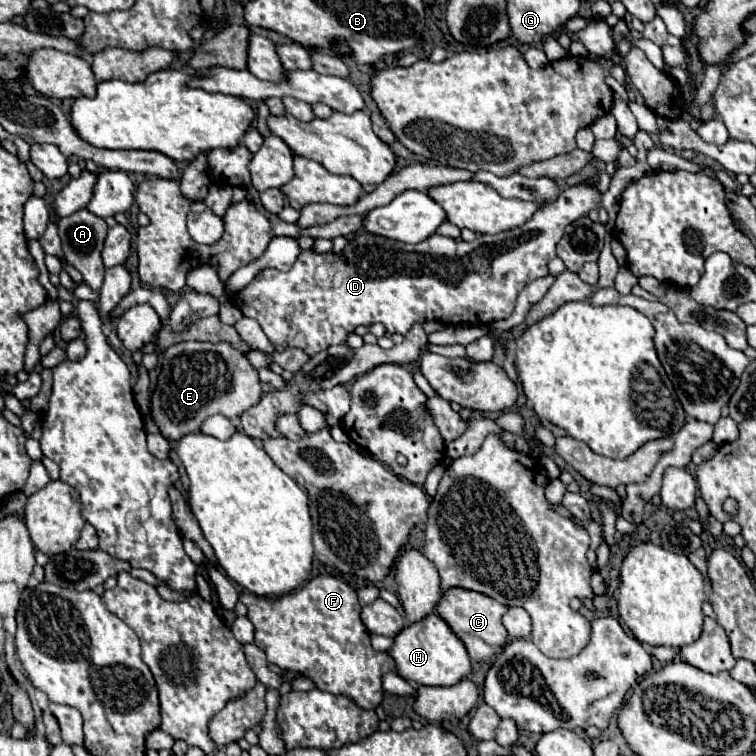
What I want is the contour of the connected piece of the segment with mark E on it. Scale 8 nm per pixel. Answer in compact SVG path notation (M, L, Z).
M180 342L168 346L162 358L162 372L152 394L152 418L156 420L160 434L170 442L180 440L184 434L198 432L208 416L222 414L234 420L262 396L256 370L246 362L242 352L226 342Z

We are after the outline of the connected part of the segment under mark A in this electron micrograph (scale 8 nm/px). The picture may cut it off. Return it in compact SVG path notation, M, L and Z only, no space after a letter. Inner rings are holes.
M82 208L82 210L66 216L66 218L60 218L60 222L58 222L58 234L60 234L60 240L62 240L66 260L68 260L68 264L72 264L74 268L78 268L82 272L84 282L92 290L100 290L100 286L104 282L104 266L102 266L100 252L102 252L102 246L104 246L106 230L108 230L108 224L104 222L104 218L92 214L86 208Z

